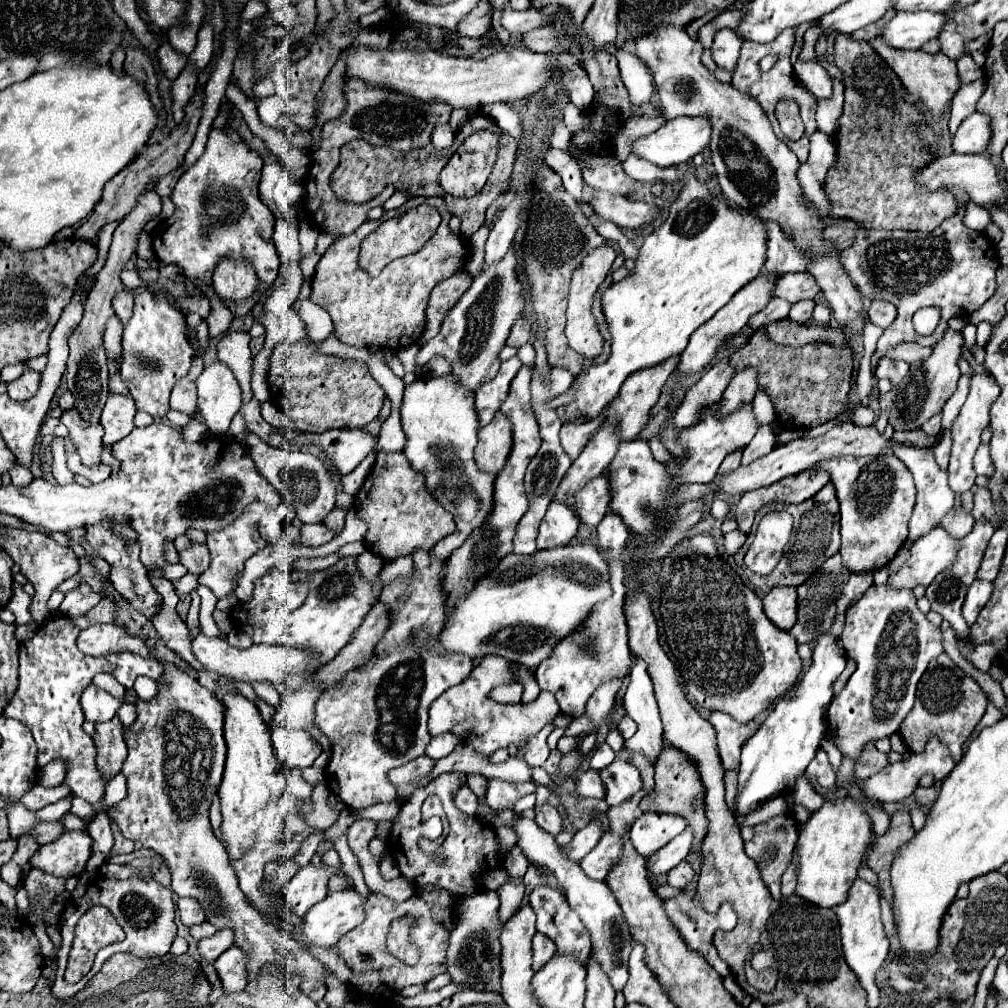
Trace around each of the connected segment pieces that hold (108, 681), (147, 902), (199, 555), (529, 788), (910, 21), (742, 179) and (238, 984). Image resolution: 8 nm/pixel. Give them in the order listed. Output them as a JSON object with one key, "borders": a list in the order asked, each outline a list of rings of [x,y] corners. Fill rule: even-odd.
{"borders":[[[[97,674],[95,678],[93,678],[93,684],[95,686],[99,686],[99,688],[103,688],[103,690],[107,690],[111,696],[115,696],[115,698],[121,698],[123,694],[125,694],[125,686],[121,686],[113,676],[109,676],[109,674]]],[[[131,876],[127,880],[109,880],[109,878],[97,878],[89,884],[85,896],[81,898],[73,898],[71,902],[67,902],[61,918],[59,918],[59,930],[61,930],[61,948],[57,952],[57,978],[53,982],[53,996],[69,1002],[73,996],[77,996],[77,992],[81,992],[89,980],[101,970],[103,962],[107,958],[111,958],[115,952],[129,952],[133,956],[139,956],[139,958],[155,958],[155,956],[165,956],[171,948],[171,942],[173,938],[177,936],[177,926],[175,926],[175,904],[173,904],[173,898],[171,898],[171,890],[167,890],[165,886],[161,886],[159,882],[155,880],[141,880],[137,876]],[[91,906],[105,906],[111,910],[111,914],[117,918],[119,926],[123,928],[125,932],[125,940],[119,942],[119,944],[111,944],[103,950],[99,950],[97,958],[95,958],[95,966],[91,968],[91,972],[81,978],[77,984],[69,984],[65,982],[63,978],[63,972],[65,972],[65,964],[67,964],[67,954],[71,950],[71,942],[73,942],[73,930],[79,922],[79,918],[91,908]]],[[[193,542],[191,548],[187,550],[181,550],[179,552],[179,562],[189,570],[189,572],[205,572],[209,568],[209,550],[207,550],[207,544],[199,544],[199,542]]],[[[497,778],[489,780],[489,788],[487,788],[487,804],[495,810],[505,810],[505,808],[513,808],[513,804],[521,798],[521,796],[534,793],[536,784],[532,781],[525,783],[507,783]]],[[[897,12],[881,30],[881,38],[891,48],[917,50],[923,42],[937,38],[945,26],[941,12]]],[[[663,26],[659,32],[651,32],[649,36],[637,40],[635,54],[653,74],[661,96],[661,116],[626,120],[613,140],[616,158],[624,162],[631,153],[633,140],[655,132],[667,120],[677,116],[705,116],[713,124],[709,148],[723,196],[763,220],[779,222],[781,228],[793,236],[797,246],[809,250],[809,256],[813,258],[809,274],[815,276],[819,288],[823,290],[823,296],[833,310],[833,318],[851,336],[863,334],[863,328],[869,320],[861,302],[861,294],[845,270],[841,270],[837,248],[821,236],[825,222],[817,216],[815,208],[811,208],[801,192],[795,176],[799,168],[797,156],[793,156],[785,142],[775,136],[769,118],[751,96],[741,94],[731,84],[721,84],[715,80],[715,76],[701,64],[701,52],[701,42],[691,40],[685,28]]],[[[237,946],[227,948],[227,952],[223,952],[215,960],[215,970],[223,982],[225,992],[239,992],[247,986],[245,964],[247,964],[247,956]]]]}

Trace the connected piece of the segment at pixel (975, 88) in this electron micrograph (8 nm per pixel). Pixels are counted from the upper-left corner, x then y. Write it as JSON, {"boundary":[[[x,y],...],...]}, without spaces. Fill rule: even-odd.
{"boundary":[[[973,80],[969,84],[963,84],[957,92],[957,96],[953,98],[953,104],[951,104],[951,120],[949,120],[949,130],[951,134],[957,132],[959,124],[971,116],[975,112],[975,104],[977,100],[981,98],[981,92],[985,88],[985,82],[983,80]]]}

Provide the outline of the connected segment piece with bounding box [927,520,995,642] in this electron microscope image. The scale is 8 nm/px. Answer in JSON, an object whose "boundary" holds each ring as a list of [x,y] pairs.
{"boundary":[[[977,520],[973,530],[963,538],[959,540],[959,552],[955,556],[955,562],[945,568],[945,572],[939,572],[939,576],[933,580],[933,584],[927,586],[927,600],[931,602],[931,610],[939,612],[945,620],[949,620],[951,628],[961,636],[965,638],[965,642],[969,642],[969,626],[967,622],[963,620],[961,616],[961,604],[963,604],[963,598],[967,594],[967,588],[971,586],[971,582],[975,580],[975,574],[977,574],[977,568],[981,564],[981,558],[983,558],[983,552],[985,552],[985,546],[989,542],[989,538],[993,536],[993,526],[991,522],[985,522],[985,520]]]}

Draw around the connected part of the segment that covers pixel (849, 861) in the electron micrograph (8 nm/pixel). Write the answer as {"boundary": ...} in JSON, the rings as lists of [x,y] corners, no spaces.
{"boundary":[[[851,798],[841,800],[827,800],[817,812],[811,814],[809,822],[801,828],[799,840],[797,840],[797,888],[795,894],[803,900],[809,900],[811,904],[817,904],[821,908],[835,908],[841,902],[847,900],[847,892],[857,878],[857,868],[863,860],[865,850],[871,844],[871,820],[865,812],[865,808]]]}

